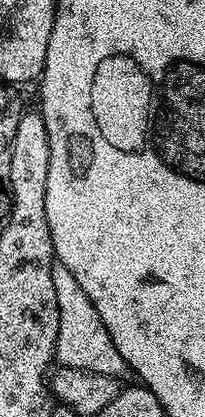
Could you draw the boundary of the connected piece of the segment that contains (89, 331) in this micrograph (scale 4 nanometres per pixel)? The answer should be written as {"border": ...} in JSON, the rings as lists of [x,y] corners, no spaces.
{"border":[[[58,262],[53,269],[53,289],[57,289],[59,314],[55,359],[64,367],[85,369],[89,373],[122,376],[125,364],[121,353],[117,353],[117,345],[113,345],[113,337],[109,337],[109,329],[105,329],[105,321],[101,321],[97,309],[93,309],[93,301],[85,297],[85,289],[81,289],[77,277],[73,277],[73,273],[69,273],[69,269],[65,269],[65,265]]]}

